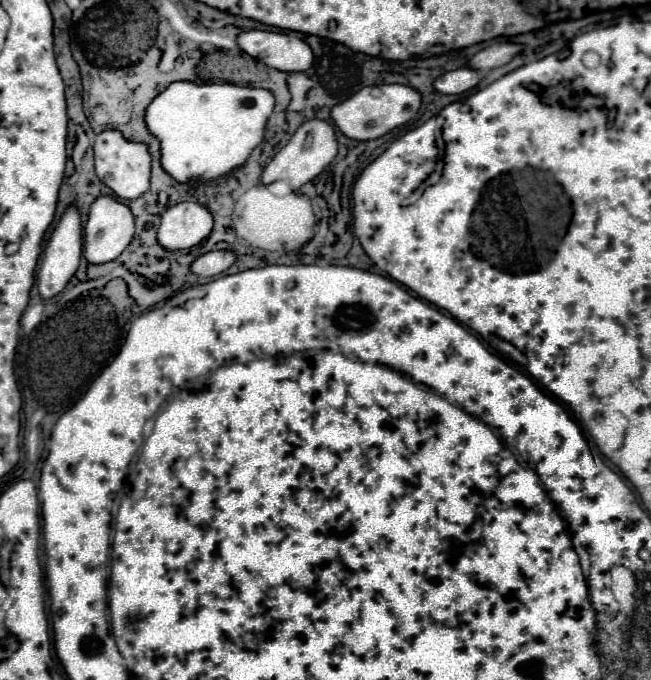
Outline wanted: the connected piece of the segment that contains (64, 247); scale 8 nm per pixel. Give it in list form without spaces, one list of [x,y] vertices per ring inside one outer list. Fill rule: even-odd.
[[[68,207],[54,229],[38,269],[38,291],[44,301],[56,297],[76,273],[82,257],[82,227],[76,207]]]

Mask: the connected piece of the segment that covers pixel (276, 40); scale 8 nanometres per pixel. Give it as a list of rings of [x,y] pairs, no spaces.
[[[242,31],[236,41],[244,53],[278,71],[306,71],[314,59],[308,43],[294,33]]]

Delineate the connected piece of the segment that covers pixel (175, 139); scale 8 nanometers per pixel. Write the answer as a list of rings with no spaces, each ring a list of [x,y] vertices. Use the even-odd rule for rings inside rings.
[[[174,81],[160,95],[152,99],[146,107],[146,127],[160,141],[160,163],[162,169],[178,183],[188,183],[190,179],[214,181],[226,177],[234,169],[242,167],[250,153],[264,141],[266,121],[272,115],[274,97],[266,89],[238,87],[232,83],[192,83]]]

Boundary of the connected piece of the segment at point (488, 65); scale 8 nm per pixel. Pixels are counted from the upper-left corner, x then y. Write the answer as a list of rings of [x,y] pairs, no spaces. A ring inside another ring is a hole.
[[[500,41],[500,43],[494,43],[482,51],[478,51],[470,61],[468,61],[468,67],[474,67],[478,71],[490,71],[494,67],[502,67],[506,65],[516,53],[522,51],[522,45],[516,45],[516,43],[508,43],[508,41]]]

